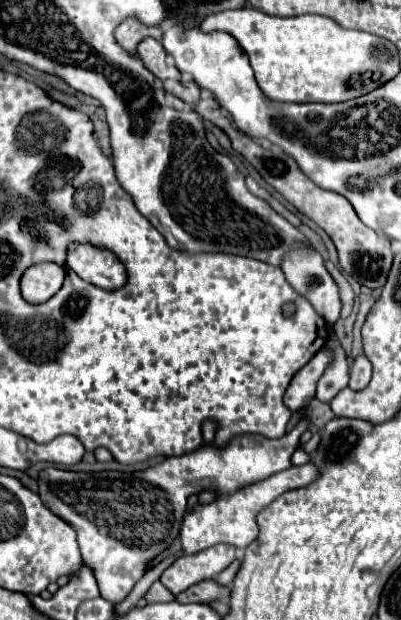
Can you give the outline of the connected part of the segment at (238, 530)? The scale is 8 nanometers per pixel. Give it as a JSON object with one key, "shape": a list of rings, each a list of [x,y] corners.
{"shape":[[[306,463],[300,467],[290,467],[284,469],[260,483],[254,483],[246,489],[240,489],[238,493],[230,495],[230,497],[218,497],[208,505],[196,505],[192,511],[186,513],[184,523],[182,523],[182,531],[180,531],[180,541],[182,541],[182,549],[184,553],[196,553],[200,549],[212,547],[216,543],[228,543],[234,545],[238,549],[246,549],[258,535],[258,525],[256,525],[256,515],[270,505],[278,495],[290,491],[290,489],[298,489],[298,487],[306,487],[308,483],[312,483],[316,477],[320,475],[320,471],[316,469],[314,463]]]}

